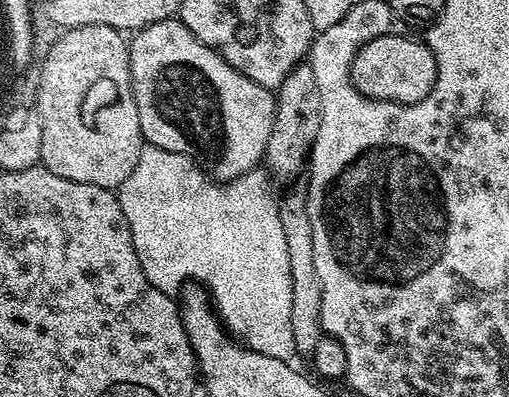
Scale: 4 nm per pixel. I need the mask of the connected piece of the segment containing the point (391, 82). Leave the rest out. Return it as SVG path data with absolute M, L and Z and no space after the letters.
M396 32L381 35L361 47L353 56L350 72L357 92L372 100L395 101L397 104L414 104L432 90L437 67L432 47L422 39L409 38Z

